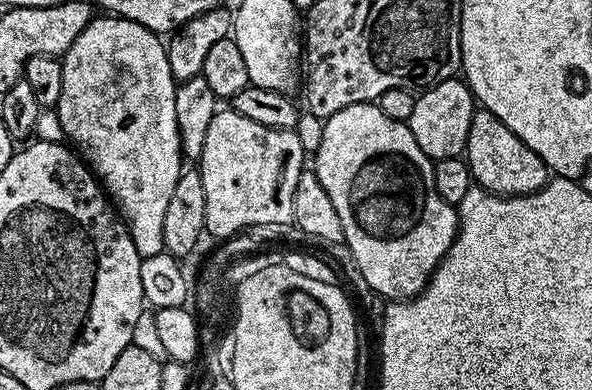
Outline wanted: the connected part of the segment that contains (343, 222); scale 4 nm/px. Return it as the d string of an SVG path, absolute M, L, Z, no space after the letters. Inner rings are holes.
M376 102L344 106L344 110L325 117L312 164L313 160L314 177L332 198L332 206L336 206L340 226L344 226L344 243L356 258L356 266L360 266L371 293L375 297L387 296L390 302L417 296L458 234L458 209L440 198L434 181L434 161L416 146L409 123L388 118Z

